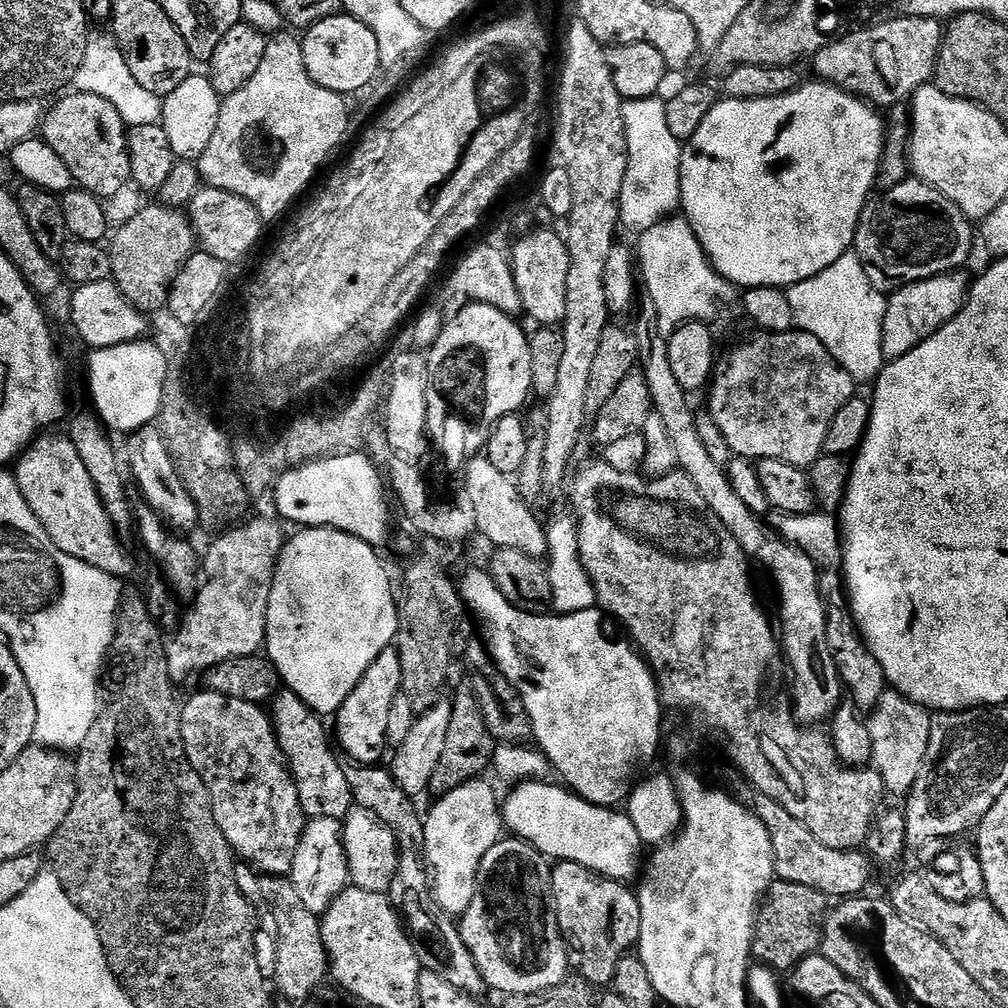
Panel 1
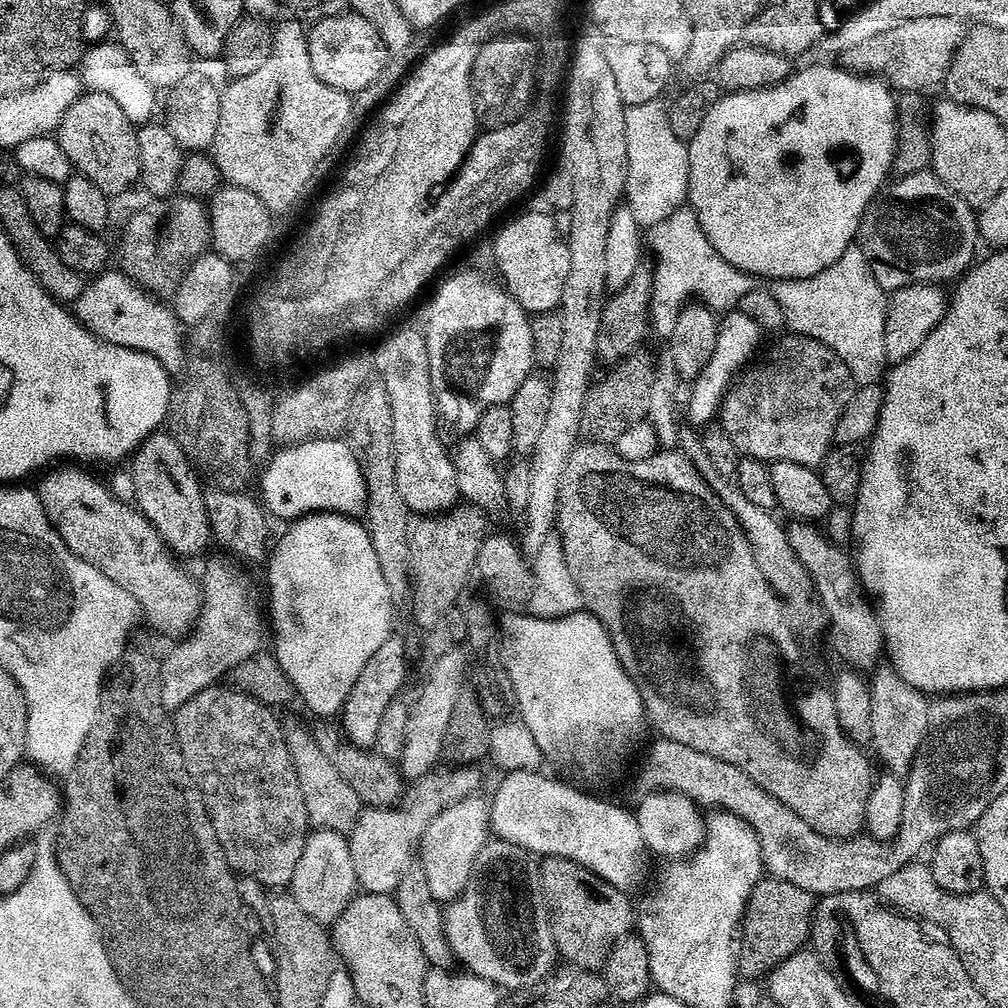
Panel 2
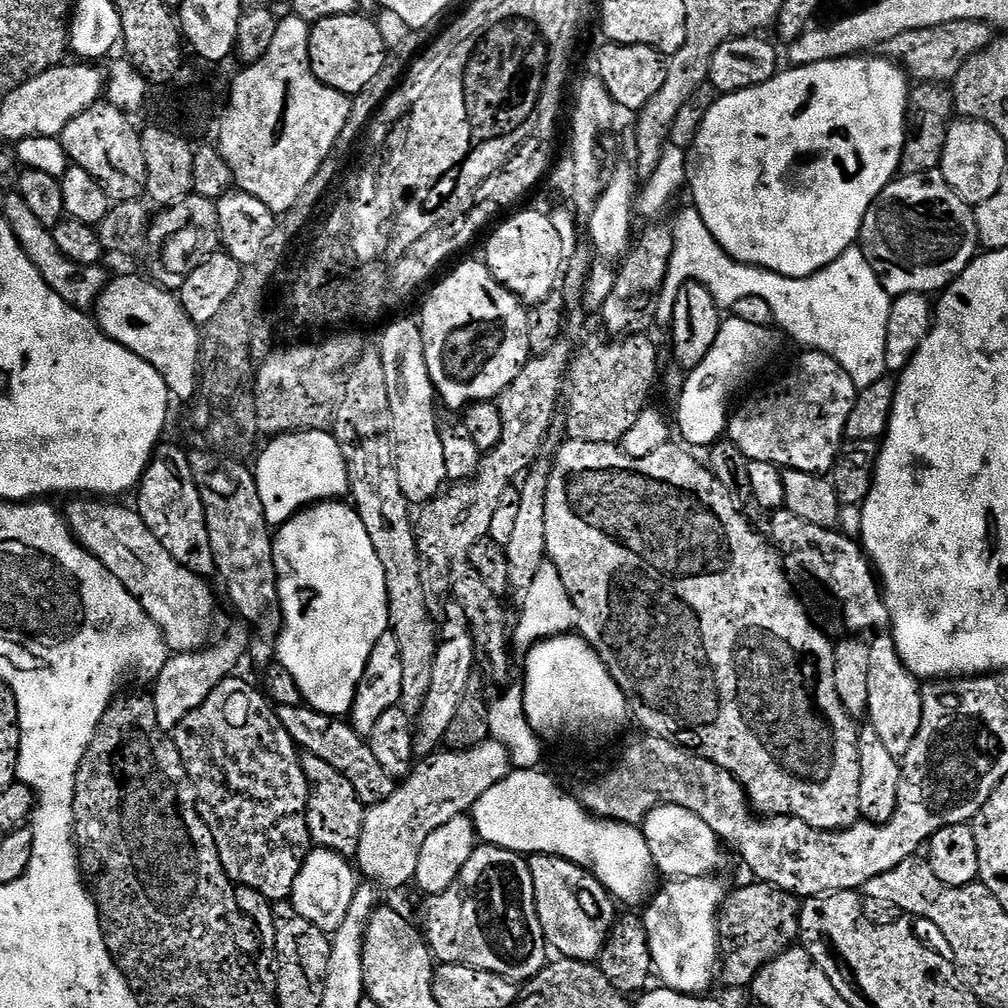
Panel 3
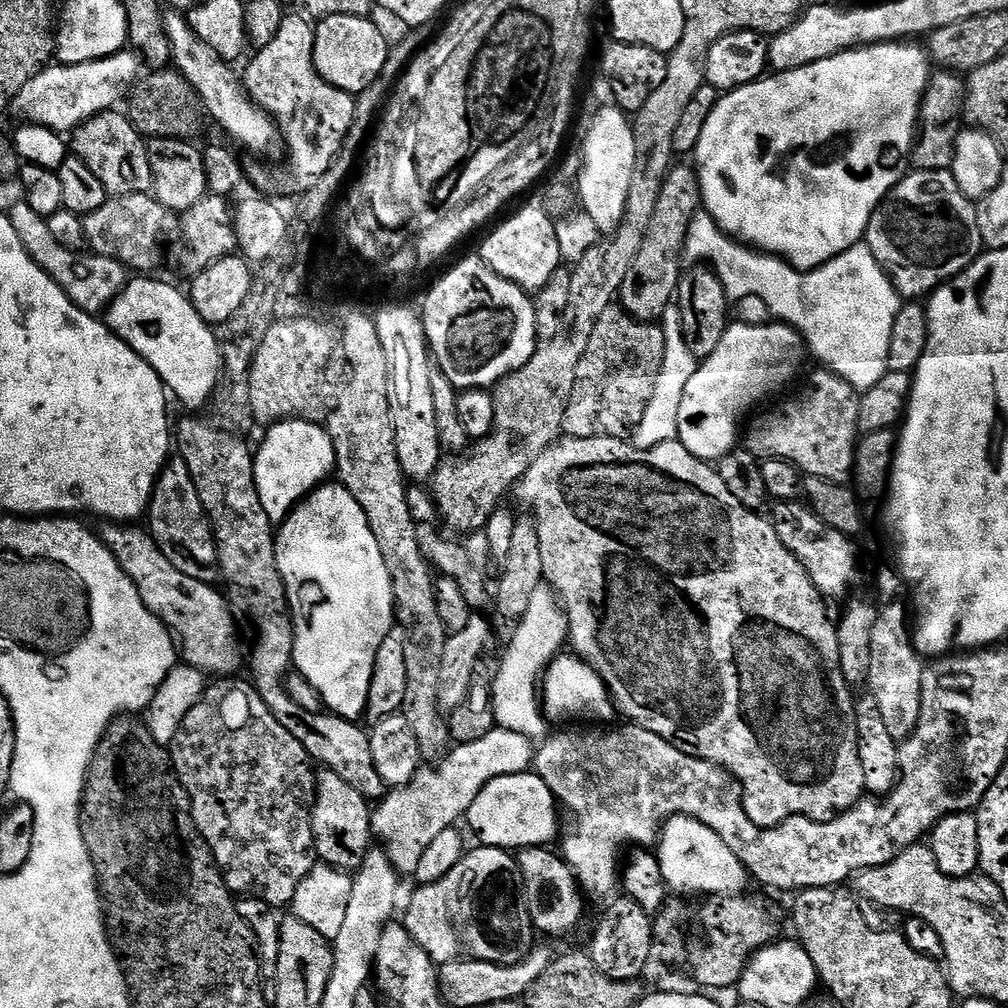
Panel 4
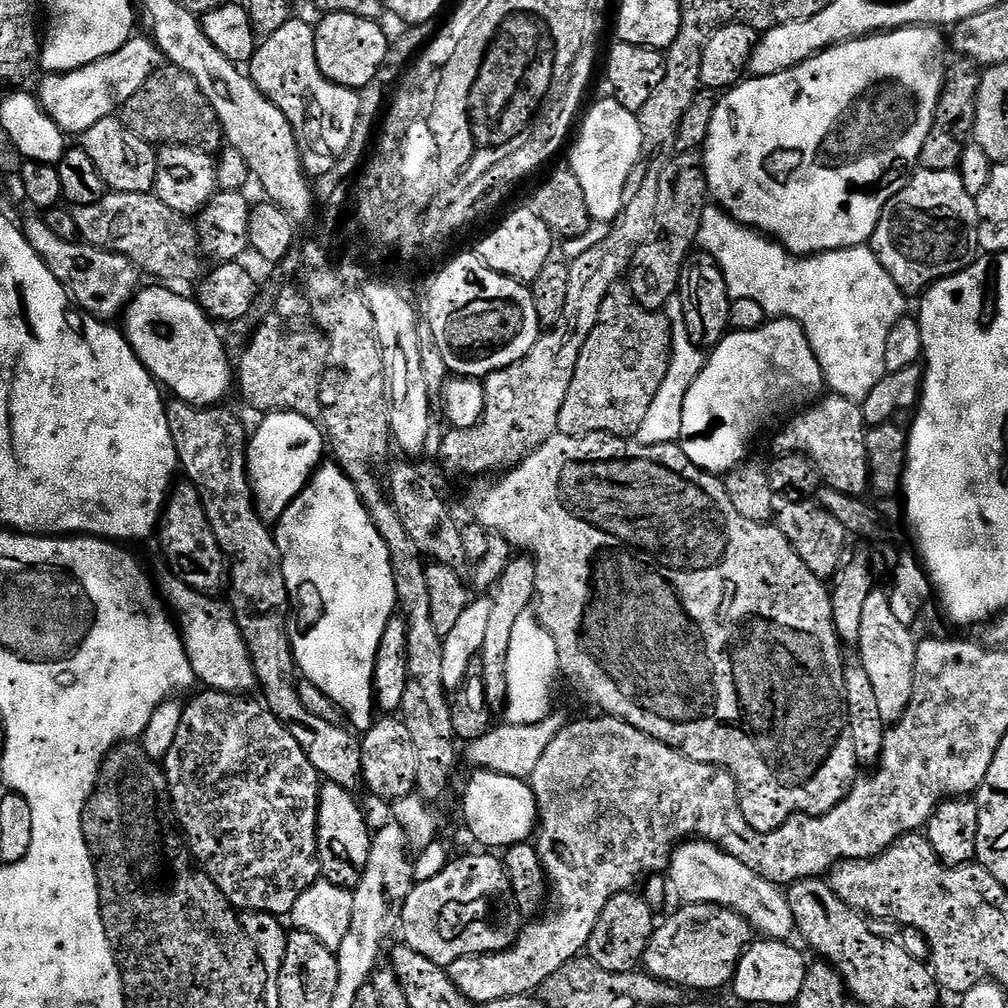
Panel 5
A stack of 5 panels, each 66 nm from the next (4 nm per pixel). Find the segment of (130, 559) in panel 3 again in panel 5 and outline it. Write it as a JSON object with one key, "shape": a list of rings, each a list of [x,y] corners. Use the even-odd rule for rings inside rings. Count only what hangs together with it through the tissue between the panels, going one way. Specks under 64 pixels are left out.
{"shape":[[[174,575],[165,577],[162,596],[178,621],[178,631],[197,681],[213,692],[251,693],[251,688],[253,691],[257,687],[254,666],[231,607],[223,599],[215,600],[215,595],[192,589]]]}

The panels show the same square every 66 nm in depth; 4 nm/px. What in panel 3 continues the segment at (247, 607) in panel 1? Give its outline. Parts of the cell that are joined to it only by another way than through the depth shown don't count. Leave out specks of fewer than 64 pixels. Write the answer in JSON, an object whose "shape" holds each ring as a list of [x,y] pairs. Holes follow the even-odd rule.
{"shape":[[[239,627],[230,629],[224,640],[217,639],[211,646],[202,648],[199,652],[169,655],[166,666],[162,666],[162,670],[156,675],[156,692],[151,693],[154,710],[158,716],[158,726],[162,726],[164,732],[171,733],[190,710],[202,706],[202,702],[210,698],[210,690],[229,679],[235,673],[232,671],[239,666],[240,659],[248,656],[250,633],[247,627]]]}

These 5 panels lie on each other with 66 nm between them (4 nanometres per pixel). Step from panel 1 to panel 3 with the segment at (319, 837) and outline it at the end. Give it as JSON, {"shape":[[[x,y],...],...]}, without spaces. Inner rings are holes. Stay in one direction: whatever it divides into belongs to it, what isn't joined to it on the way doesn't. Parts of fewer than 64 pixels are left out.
{"shape":[[[316,846],[304,859],[302,870],[292,887],[290,901],[302,918],[312,922],[320,931],[331,934],[342,926],[342,922],[346,922],[346,910],[350,910],[350,902],[354,902],[357,887],[358,872],[353,861],[334,850]]]}

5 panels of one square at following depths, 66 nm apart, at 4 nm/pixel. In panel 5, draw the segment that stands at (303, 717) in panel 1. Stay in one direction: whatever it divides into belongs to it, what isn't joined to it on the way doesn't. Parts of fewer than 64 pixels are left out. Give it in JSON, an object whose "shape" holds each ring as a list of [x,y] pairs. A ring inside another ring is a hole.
{"shape":[[[325,783],[320,789],[320,805],[318,806],[318,854],[323,879],[334,886],[342,886],[355,890],[362,882],[362,874],[366,870],[366,862],[370,862],[370,846],[373,833],[368,832],[368,820],[355,800],[353,793],[337,784]]]}

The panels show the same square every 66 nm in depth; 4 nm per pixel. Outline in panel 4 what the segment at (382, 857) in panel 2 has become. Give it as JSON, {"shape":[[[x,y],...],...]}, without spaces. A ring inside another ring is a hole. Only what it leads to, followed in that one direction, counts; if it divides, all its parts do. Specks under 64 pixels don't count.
{"shape":[[[502,727],[493,728],[486,738],[478,738],[478,742],[469,744],[456,744],[449,751],[443,760],[435,766],[421,767],[416,773],[415,778],[406,786],[391,789],[385,795],[384,799],[375,805],[372,813],[372,834],[377,841],[382,843],[382,850],[391,858],[393,866],[399,875],[415,875],[419,862],[422,860],[422,854],[426,854],[430,842],[442,834],[442,830],[459,825],[467,817],[470,806],[474,798],[482,789],[499,776],[513,776],[529,771],[534,764],[534,744],[533,741],[527,740],[522,734],[514,734],[510,730]]]}

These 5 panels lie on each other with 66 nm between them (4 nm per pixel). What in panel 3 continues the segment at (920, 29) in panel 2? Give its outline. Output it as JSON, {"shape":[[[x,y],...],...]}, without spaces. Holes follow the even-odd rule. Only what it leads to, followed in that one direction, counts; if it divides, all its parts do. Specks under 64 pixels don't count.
{"shape":[[[955,20],[898,34],[898,38],[890,38],[890,42],[883,44],[882,52],[887,59],[899,62],[913,81],[943,85],[951,82],[974,54],[986,50],[993,39],[994,29],[984,20]]]}

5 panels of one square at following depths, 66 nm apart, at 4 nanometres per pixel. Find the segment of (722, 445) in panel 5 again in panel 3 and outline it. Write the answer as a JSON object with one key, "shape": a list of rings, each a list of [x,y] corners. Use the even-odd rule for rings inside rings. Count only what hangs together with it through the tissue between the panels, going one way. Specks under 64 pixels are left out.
{"shape":[[[729,315],[721,323],[710,354],[706,354],[700,365],[687,373],[678,392],[680,405],[676,408],[674,424],[680,427],[685,445],[704,450],[725,435],[730,415],[727,400],[759,370],[760,364],[775,354],[779,339],[781,337],[771,327],[750,326],[750,322],[742,322],[742,318],[734,315]]]}

